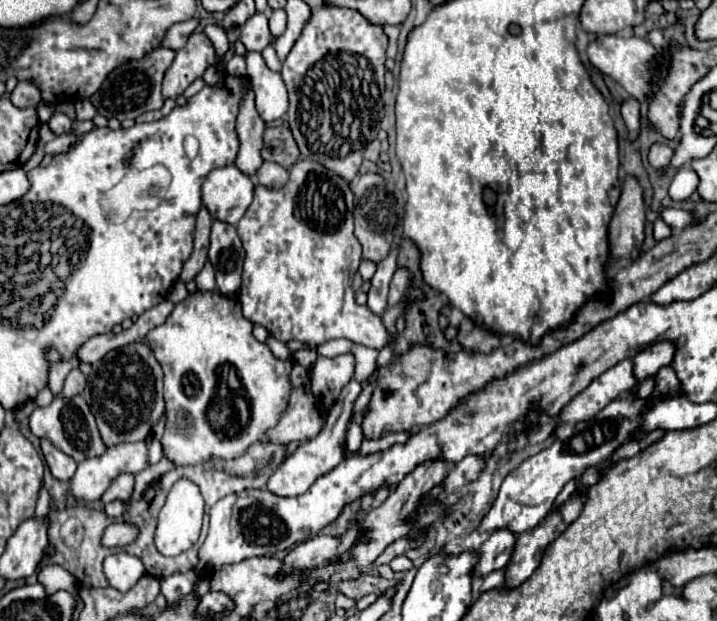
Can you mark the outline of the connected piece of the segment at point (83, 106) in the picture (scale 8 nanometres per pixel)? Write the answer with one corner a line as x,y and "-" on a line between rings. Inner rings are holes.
85,99
85,101
77,101
75,103
75,113
77,113
77,121
87,121
87,119
93,119
97,115
97,111
93,109
91,101

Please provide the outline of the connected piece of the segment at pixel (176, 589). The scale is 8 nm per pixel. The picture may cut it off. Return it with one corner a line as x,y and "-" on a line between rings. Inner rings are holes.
195,571
163,577
163,579
161,579
161,593
165,595
165,599
167,599
169,603
175,603
175,601
183,599
185,595
189,595
191,591
195,591
197,581
199,581
199,577
197,577

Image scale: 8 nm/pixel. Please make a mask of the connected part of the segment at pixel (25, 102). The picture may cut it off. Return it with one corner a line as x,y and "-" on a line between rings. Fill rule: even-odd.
21,81
21,83
17,83
17,87
9,95
9,99
15,107
35,107
41,101
41,93
33,83

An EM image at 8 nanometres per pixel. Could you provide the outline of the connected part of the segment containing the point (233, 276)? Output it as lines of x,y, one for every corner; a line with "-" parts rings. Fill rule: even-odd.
213,221
211,225
211,247
209,261
217,275
217,289
225,297
235,297
241,285
241,265
245,251
233,225

